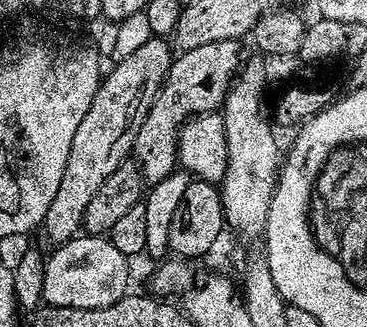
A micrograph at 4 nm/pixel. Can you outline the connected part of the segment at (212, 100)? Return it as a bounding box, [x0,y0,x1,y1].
[133,38,241,184]

